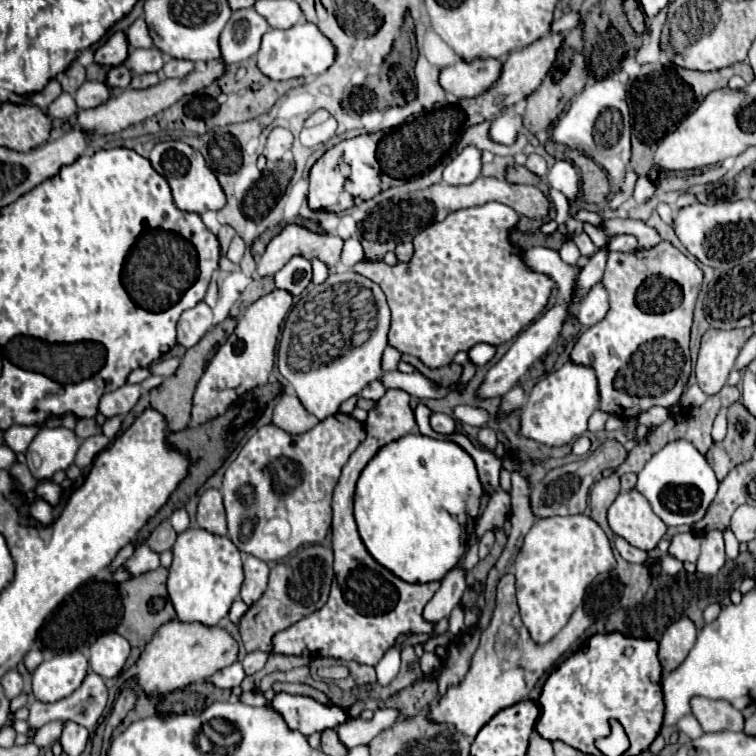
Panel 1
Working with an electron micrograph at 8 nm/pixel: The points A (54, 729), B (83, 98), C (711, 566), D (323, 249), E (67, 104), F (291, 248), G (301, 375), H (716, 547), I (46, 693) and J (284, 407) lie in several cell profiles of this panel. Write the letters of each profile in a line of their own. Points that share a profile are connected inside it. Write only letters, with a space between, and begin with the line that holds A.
A
B
C H
D F
E
G
I
J

